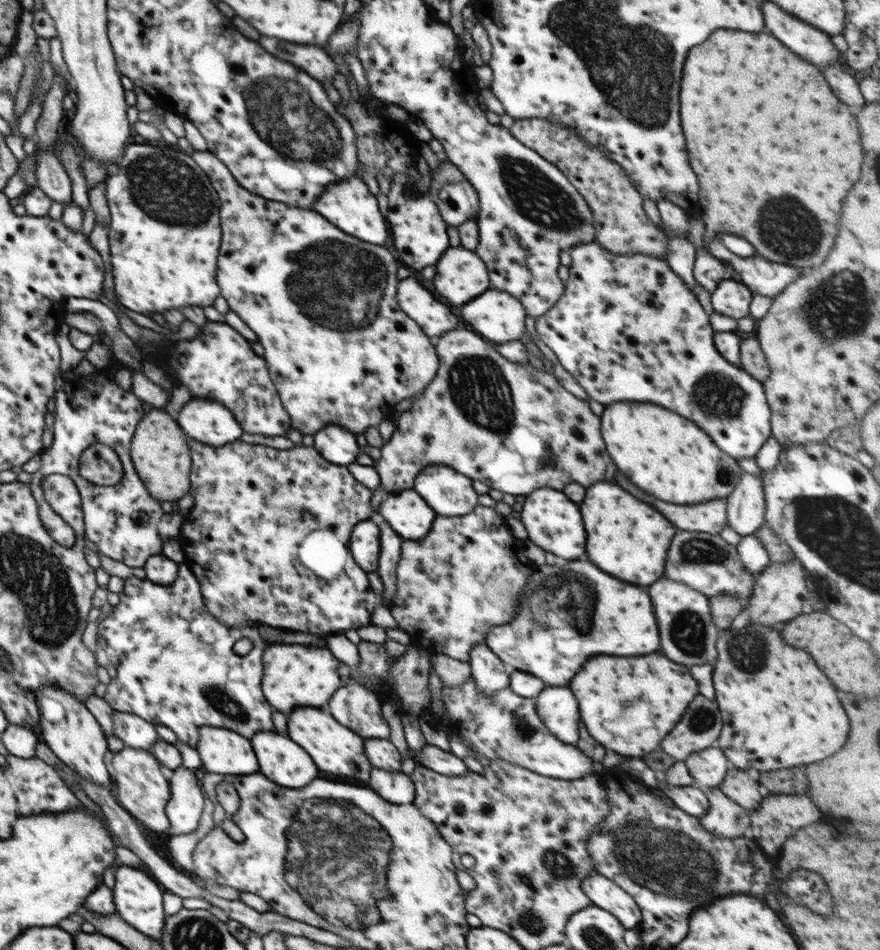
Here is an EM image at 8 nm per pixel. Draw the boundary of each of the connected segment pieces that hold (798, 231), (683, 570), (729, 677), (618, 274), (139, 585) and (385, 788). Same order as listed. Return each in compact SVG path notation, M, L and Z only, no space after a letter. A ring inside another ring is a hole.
M719 28L708 36L708 40L704 44L692 48L692 52L688 54L688 58L684 62L684 78L682 78L682 92L680 92L680 118L682 118L682 128L686 134L690 164L700 180L700 206L704 210L701 220L706 227L702 248L708 250L717 233L732 233L748 240L756 249L756 254L762 255L772 262L800 269L821 265L833 249L839 233L842 202L848 196L848 192L852 190L852 186L858 182L860 166L862 166L862 144L860 144L858 122L850 114L848 106L842 104L832 94L822 72L816 66L808 64L806 60L800 60L794 52L790 52L784 44L780 44L770 34L732 32L728 28Z
M678 532L674 536L672 550L668 550L668 562L666 562L666 574L664 576L666 578L672 576L672 580L678 580L678 582L695 588L708 598L718 595L730 595L738 597L744 603L749 600L756 580L756 576L749 574L740 562L737 547L725 543L724 539L718 534L708 534L706 532Z
M748 624L738 630L730 628L718 637L713 685L723 727L715 745L722 749L733 768L764 771L820 762L836 754L848 738L850 722L836 696L836 688L804 650L784 644L780 636L772 626Z
M598 243L575 244L569 250L572 262L570 263L569 277L565 282L563 295L556 304L553 304L548 312L544 312L535 320L537 334L544 344L554 352L561 366L584 388L584 392L589 399L596 400L606 406L617 401L630 400L634 403L649 403L657 406L664 406L684 418L690 418L698 428L708 432L712 436L712 442L726 455L734 459L755 458L760 448L765 445L766 440L771 437L771 412L765 395L765 388L755 378L741 367L734 366L728 362L718 350L713 342L712 326L710 325L709 315L704 311L696 295L691 288L670 268L666 260L660 257L648 256L645 254L613 253L602 248Z
M179 563L179 571L176 580L168 585L154 584L151 580L138 579L131 576L125 580L124 588L119 592L120 602L113 606L113 611L110 616L104 620L99 620L98 632L101 641L105 647L112 648L118 654L119 664L117 665L117 674L115 678L111 678L109 685L107 685L106 694L103 699L115 710L120 712L127 712L141 716L150 724L163 724L168 726L170 730L174 731L177 738L182 742L188 744L192 748L196 748L199 741L199 728L201 726L216 726L216 728L228 728L232 732L238 732L244 738L252 738L256 732L274 732L274 724L272 724L272 706L266 702L262 688L260 688L260 678L262 678L262 654L266 648L266 641L260 637L258 629L254 627L232 628L227 627L216 620L212 613L208 610L203 599L200 583L191 568L187 564ZM241 638L249 638L252 641L254 650L250 650L246 655L239 655L232 647L235 642Z
M374 768L368 780L370 788L384 800L394 804L413 804L415 786L412 779L401 772L386 772Z

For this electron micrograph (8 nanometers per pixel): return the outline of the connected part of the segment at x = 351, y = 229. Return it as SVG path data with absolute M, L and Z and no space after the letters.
M352 175L348 178L330 183L315 200L312 209L319 212L326 220L335 224L346 234L360 238L370 244L384 244L388 238L388 226L380 210L376 196L370 193L368 186L360 176Z

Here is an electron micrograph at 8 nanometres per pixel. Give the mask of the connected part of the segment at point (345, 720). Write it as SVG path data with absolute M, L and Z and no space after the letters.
M353 681L352 686L334 692L328 702L330 714L346 728L352 728L358 736L388 739L390 727L382 716L381 706L382 700L376 692Z

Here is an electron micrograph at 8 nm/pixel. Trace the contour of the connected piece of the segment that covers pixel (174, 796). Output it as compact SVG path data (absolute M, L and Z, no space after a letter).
M180 765L169 773L171 797L165 811L170 820L170 837L190 834L198 829L206 800L192 769Z

